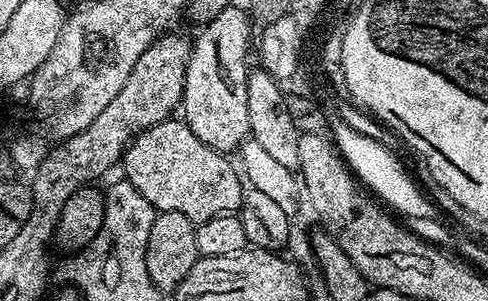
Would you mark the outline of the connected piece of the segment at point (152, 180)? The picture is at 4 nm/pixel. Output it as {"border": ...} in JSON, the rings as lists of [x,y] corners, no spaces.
{"border":[[[170,119],[143,131],[128,145],[123,158],[124,180],[132,189],[139,191],[139,195],[143,195],[143,199],[147,199],[147,203],[151,203],[158,213],[178,212],[190,221],[200,223],[224,213],[236,214],[240,210],[243,181],[229,160],[226,154],[203,143],[203,139],[199,139],[199,135],[195,135],[184,120]]]}

